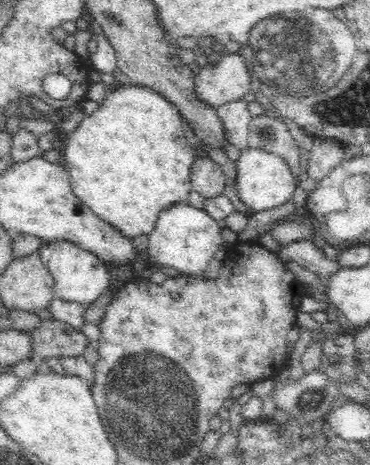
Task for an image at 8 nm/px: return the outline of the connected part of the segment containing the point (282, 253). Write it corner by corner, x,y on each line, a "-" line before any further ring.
309,240
285,244
280,247
276,255
285,263
294,261
295,264
299,264
325,281
341,268
337,261
327,259
323,252
313,244
313,241

